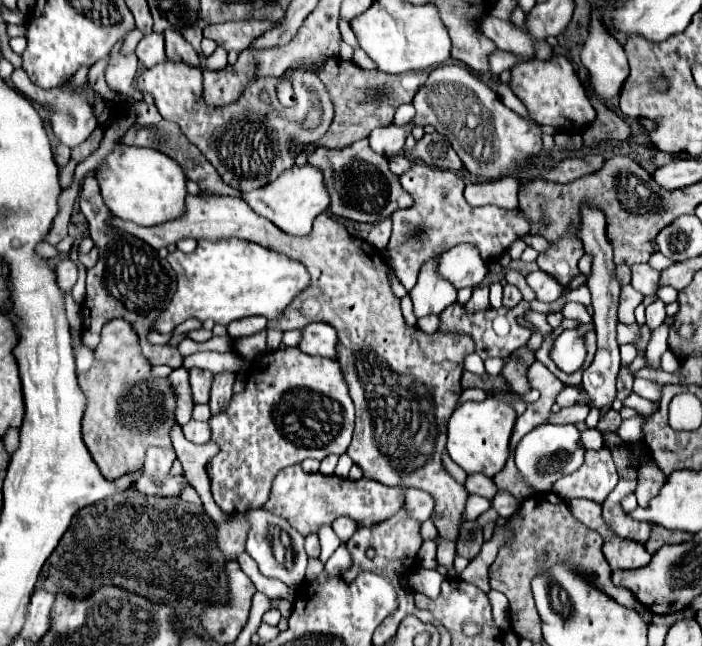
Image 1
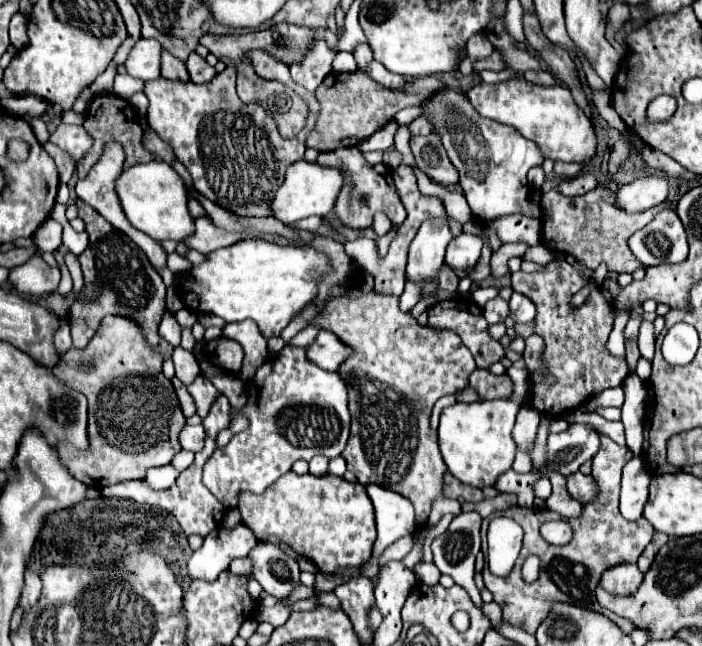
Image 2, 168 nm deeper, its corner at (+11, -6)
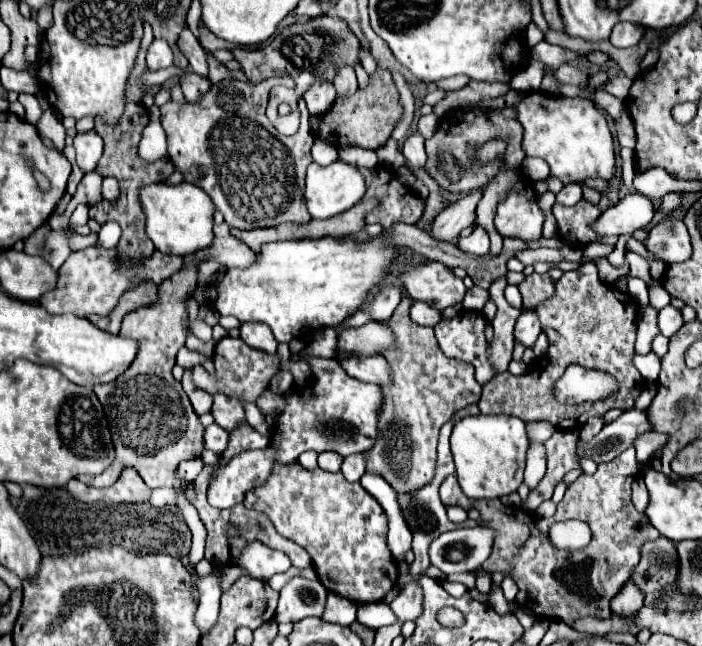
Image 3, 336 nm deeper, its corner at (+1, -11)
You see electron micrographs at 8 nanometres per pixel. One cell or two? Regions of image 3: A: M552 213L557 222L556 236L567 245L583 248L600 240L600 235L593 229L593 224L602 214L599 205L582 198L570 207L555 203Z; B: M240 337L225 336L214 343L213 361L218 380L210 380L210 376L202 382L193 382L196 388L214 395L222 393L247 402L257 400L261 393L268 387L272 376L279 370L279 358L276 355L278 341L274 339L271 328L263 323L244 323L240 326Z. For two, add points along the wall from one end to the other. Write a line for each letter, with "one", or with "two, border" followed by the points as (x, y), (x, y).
A: one
B: two, border (239, 338), (255, 349), (275, 355)

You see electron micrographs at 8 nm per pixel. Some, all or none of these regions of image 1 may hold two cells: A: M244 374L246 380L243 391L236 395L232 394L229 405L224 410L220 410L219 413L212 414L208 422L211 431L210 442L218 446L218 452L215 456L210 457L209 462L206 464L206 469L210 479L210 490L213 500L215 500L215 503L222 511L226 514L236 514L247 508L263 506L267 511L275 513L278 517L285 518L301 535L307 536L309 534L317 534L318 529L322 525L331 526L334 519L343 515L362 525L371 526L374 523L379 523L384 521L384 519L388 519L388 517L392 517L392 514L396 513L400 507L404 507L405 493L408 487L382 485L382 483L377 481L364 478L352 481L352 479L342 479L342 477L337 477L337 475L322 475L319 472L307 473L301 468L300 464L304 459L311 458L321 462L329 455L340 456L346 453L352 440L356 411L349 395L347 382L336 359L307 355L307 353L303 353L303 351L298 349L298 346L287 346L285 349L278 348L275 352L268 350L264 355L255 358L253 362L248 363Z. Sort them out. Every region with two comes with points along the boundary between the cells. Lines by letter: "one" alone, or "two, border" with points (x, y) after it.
A: two, border (299, 464), (295, 463), (284, 467), (272, 479), (267, 500), (261, 505)

